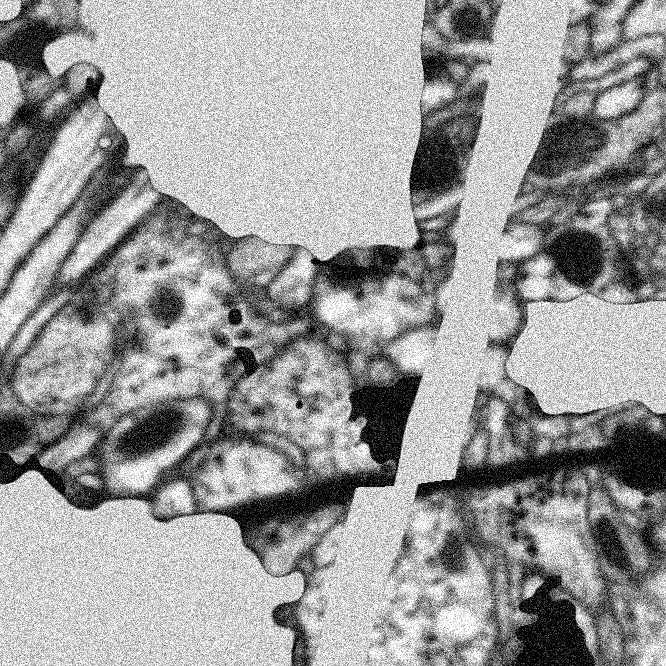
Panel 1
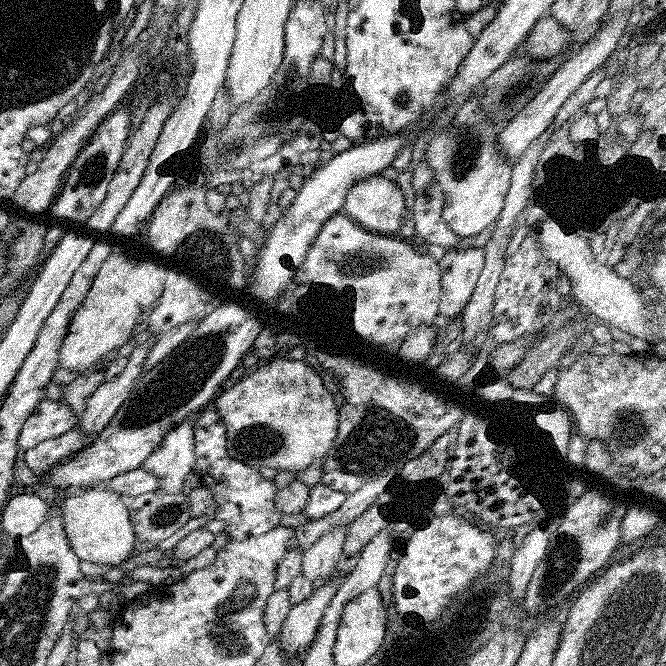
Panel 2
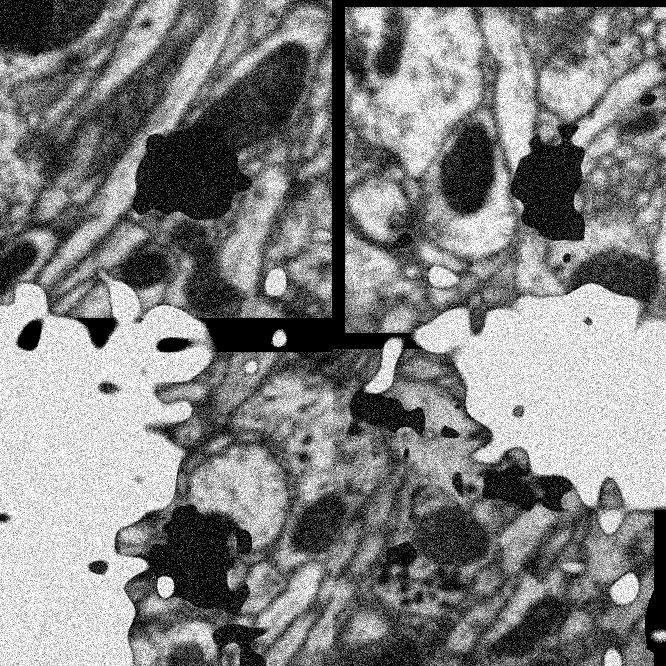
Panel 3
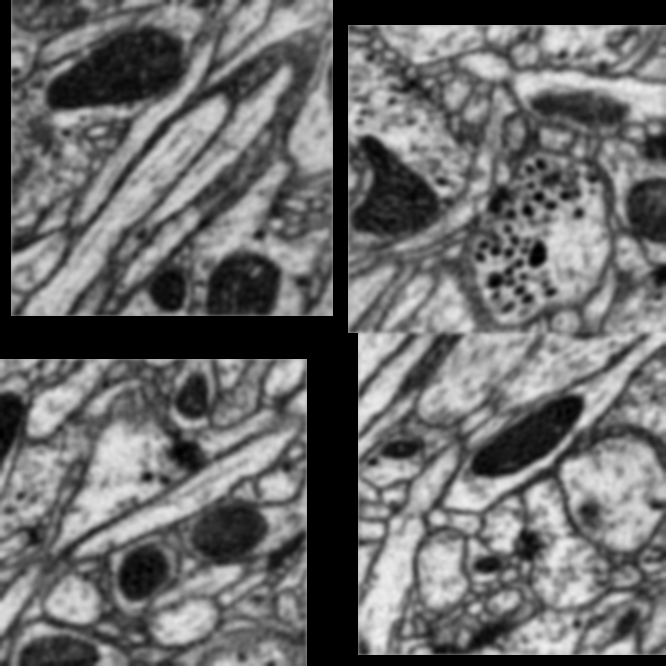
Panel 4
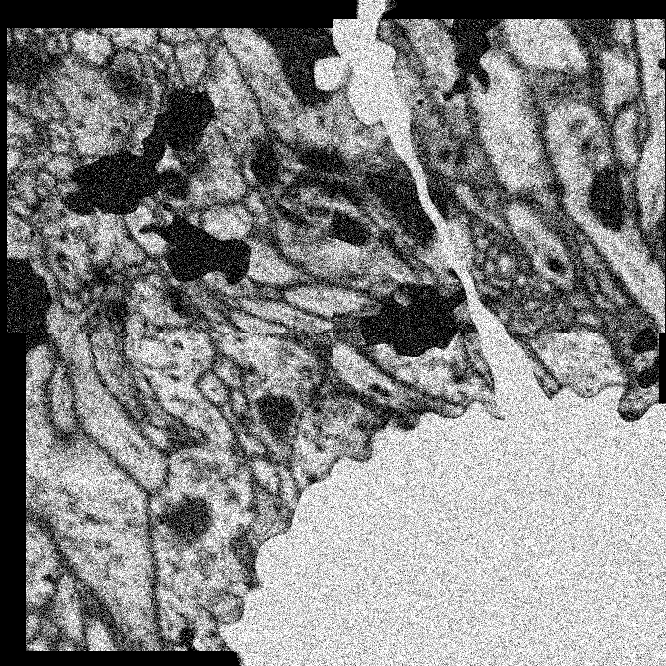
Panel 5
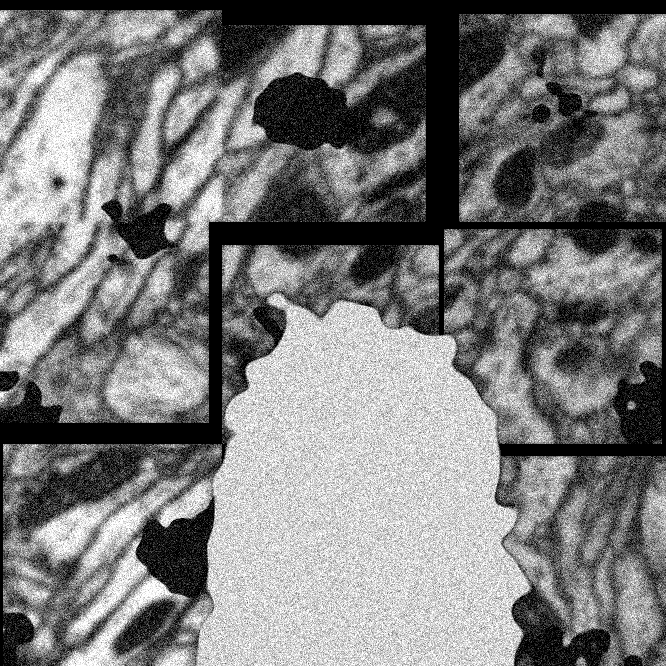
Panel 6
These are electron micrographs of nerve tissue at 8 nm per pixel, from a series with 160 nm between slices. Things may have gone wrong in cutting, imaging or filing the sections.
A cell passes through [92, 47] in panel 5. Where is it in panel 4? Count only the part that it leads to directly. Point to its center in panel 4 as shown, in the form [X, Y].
[278, 487]

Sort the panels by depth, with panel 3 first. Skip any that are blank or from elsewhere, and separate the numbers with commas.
3, 2, 4, 1, 6, 5

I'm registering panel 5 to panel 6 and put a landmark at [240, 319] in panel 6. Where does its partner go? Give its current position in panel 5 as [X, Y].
[494, 271]

